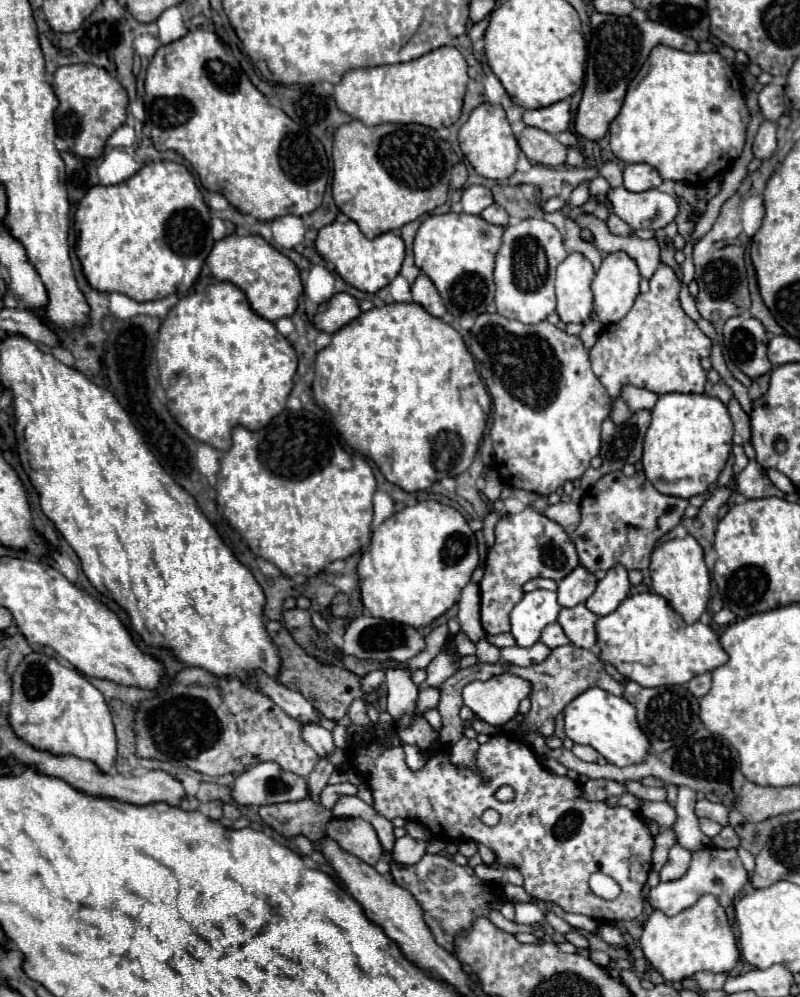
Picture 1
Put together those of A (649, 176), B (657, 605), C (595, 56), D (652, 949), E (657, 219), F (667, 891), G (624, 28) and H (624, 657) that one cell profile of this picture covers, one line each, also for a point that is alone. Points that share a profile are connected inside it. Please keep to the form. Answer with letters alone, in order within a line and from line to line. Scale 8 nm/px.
A
B H
C G
D
E
F

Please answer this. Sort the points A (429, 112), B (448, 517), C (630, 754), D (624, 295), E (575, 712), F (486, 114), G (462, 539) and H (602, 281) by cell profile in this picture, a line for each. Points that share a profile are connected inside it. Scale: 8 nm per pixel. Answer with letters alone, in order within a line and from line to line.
A
B G
C E
D H
F

